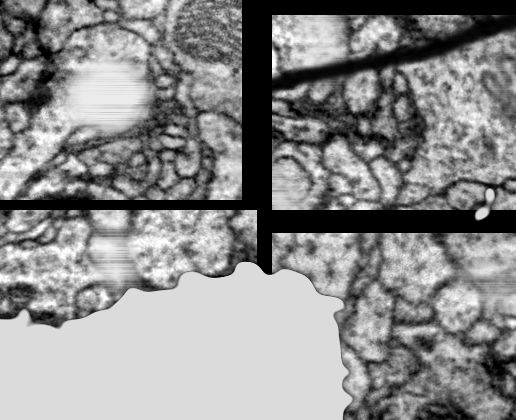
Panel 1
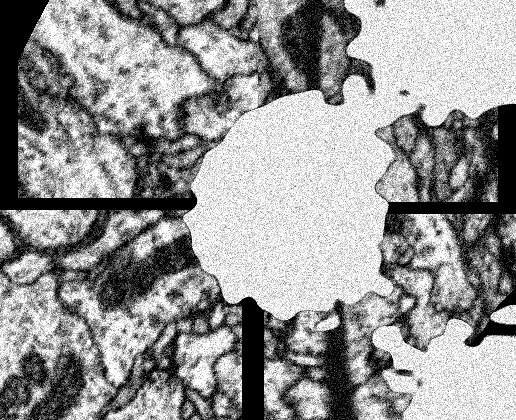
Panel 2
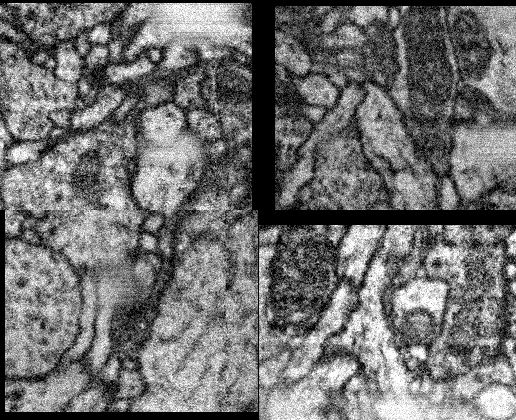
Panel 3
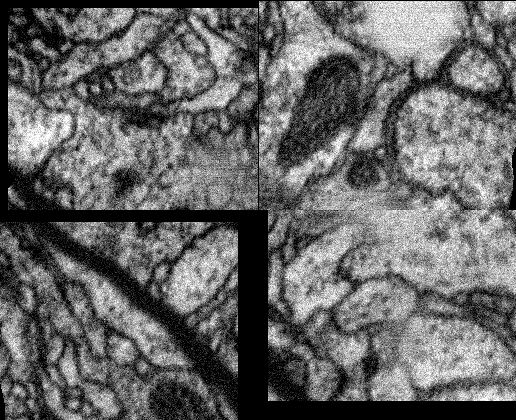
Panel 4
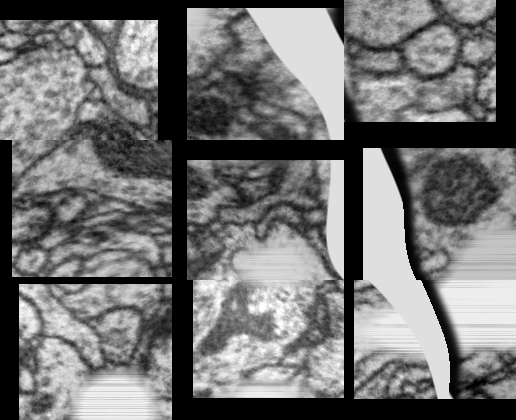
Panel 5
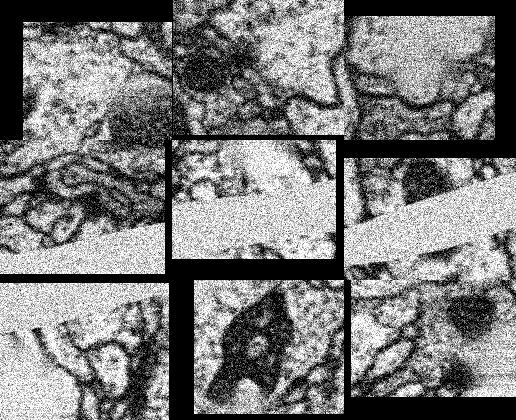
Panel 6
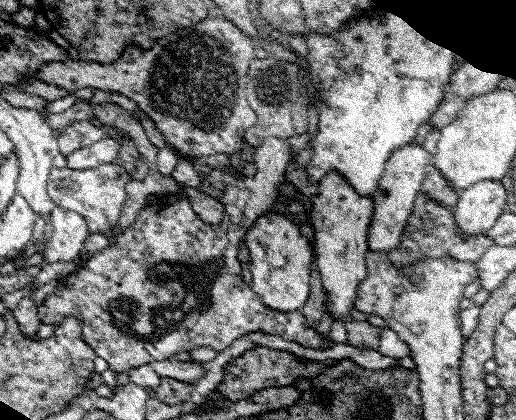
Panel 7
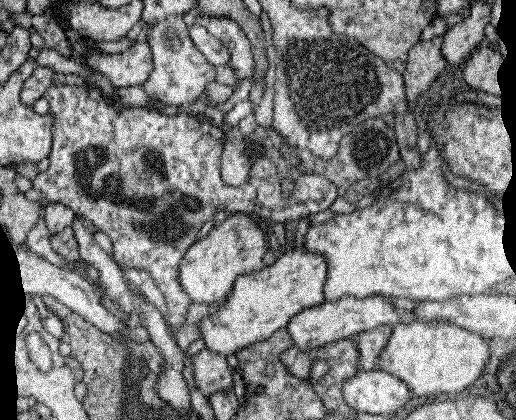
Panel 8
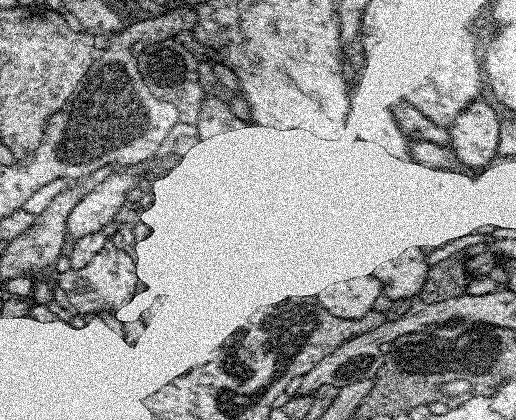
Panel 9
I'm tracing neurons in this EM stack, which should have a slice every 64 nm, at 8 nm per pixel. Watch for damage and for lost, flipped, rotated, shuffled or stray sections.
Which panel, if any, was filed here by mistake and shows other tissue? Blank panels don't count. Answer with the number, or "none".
3

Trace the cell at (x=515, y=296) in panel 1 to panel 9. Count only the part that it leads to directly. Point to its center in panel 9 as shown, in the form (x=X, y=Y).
(x=514, y=140)

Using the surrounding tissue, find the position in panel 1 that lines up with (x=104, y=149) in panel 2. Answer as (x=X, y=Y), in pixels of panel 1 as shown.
(x=218, y=232)

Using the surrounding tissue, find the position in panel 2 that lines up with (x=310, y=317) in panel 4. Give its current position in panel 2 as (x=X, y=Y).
(x=258, y=76)

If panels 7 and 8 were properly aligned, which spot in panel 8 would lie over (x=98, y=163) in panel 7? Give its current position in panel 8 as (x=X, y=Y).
(x=207, y=51)

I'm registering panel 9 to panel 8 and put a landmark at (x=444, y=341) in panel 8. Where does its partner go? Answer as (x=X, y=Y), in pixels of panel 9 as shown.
(x=378, y=14)

